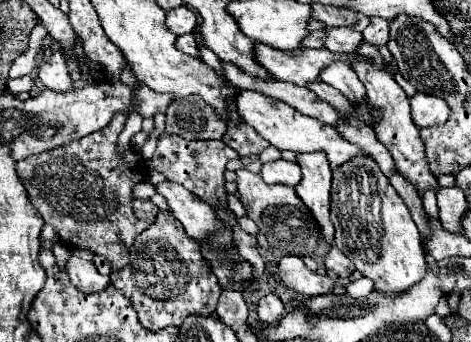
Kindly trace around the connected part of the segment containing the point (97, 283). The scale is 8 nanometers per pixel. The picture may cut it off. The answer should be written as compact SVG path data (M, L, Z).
M69 256L65 264L65 272L71 278L71 284L77 286L81 292L99 292L105 290L109 284L107 276L101 276L91 260L83 260L77 256Z

